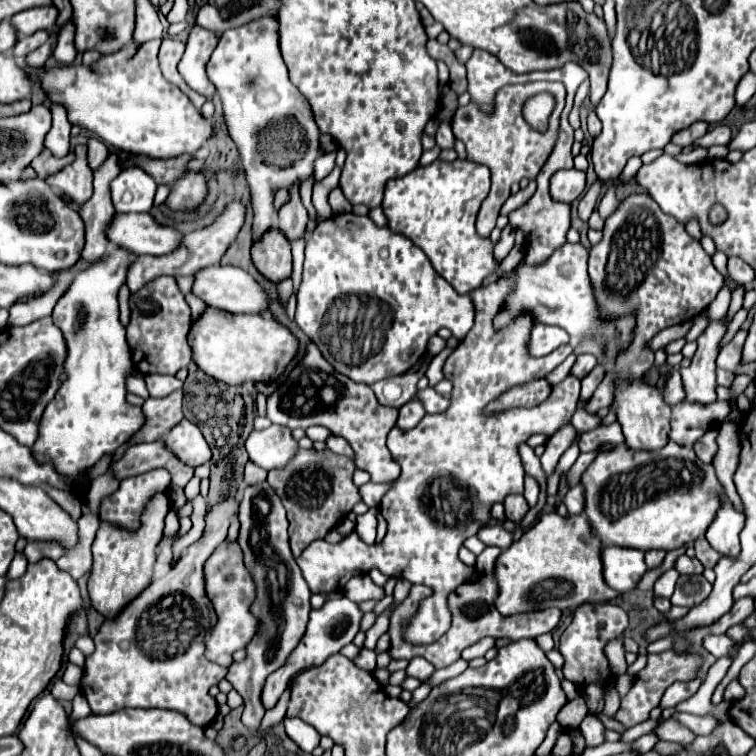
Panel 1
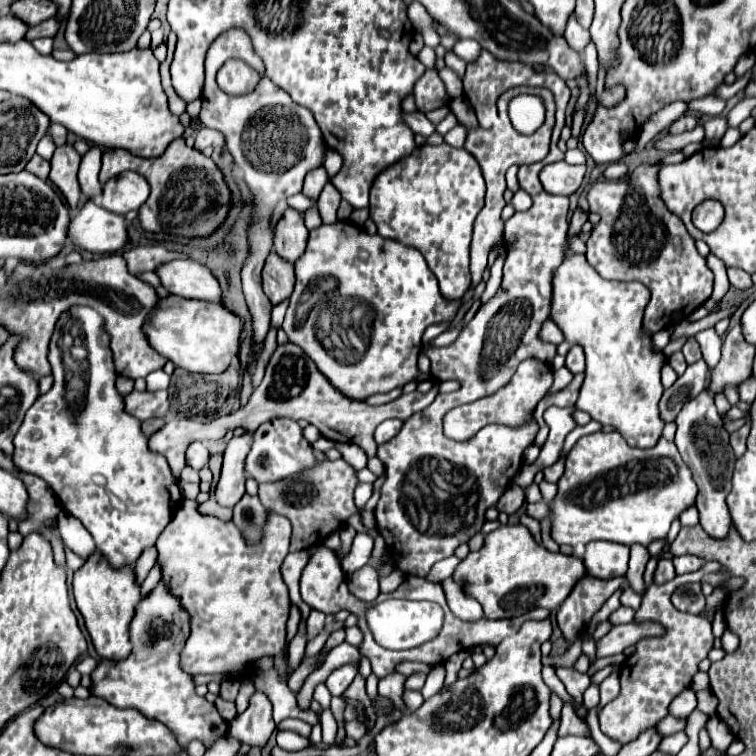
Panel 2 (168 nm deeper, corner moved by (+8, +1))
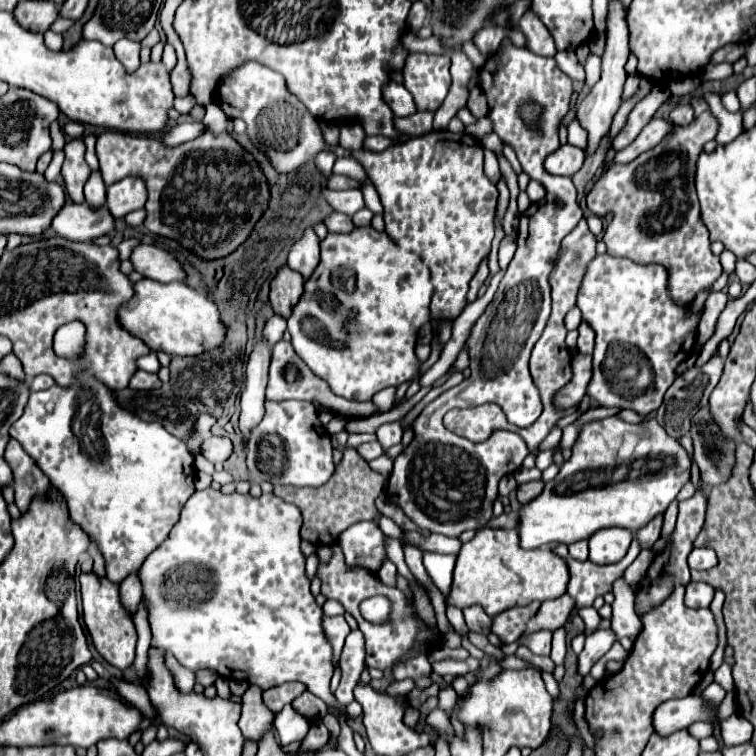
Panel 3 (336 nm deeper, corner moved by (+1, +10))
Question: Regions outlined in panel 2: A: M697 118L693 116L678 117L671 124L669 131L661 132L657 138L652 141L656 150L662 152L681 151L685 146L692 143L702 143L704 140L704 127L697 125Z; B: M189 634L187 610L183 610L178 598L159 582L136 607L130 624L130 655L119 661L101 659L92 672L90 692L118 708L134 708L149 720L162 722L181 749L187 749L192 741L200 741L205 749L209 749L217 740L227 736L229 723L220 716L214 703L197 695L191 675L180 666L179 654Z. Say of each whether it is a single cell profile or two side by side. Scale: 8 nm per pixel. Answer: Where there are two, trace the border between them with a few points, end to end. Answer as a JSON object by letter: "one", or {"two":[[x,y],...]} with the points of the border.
{"A":{"two":[[696,124],[691,129],[680,133],[668,132]]},"B":"one"}

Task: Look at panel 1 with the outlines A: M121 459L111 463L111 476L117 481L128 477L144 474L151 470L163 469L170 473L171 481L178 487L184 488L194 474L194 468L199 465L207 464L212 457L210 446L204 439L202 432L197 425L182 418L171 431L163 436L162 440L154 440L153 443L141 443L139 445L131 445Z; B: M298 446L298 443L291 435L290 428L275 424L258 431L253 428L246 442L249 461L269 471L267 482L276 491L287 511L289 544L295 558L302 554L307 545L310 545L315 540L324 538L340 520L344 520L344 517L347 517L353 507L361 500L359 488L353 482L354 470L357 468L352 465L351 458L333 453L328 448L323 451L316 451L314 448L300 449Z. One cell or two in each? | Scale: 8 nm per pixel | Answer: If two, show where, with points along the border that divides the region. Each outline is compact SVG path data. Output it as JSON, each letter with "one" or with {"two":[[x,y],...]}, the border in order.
{"A":{"two":[[162,440],[162,443],[170,451],[193,468]]},"B":{"two":[[299,448],[284,466],[272,469],[269,472]]}}

